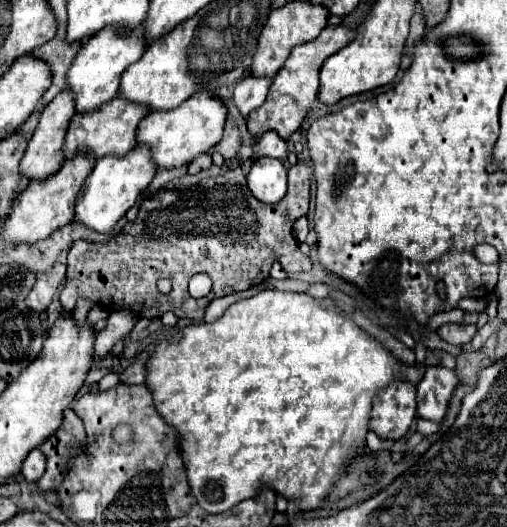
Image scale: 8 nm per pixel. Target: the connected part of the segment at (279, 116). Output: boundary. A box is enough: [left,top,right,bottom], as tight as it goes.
[248,27,354,139]

